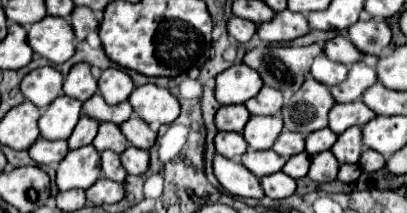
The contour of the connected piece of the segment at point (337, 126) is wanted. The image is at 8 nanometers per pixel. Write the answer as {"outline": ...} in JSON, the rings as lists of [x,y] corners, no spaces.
{"outline":[[[356,100],[352,104],[336,104],[330,112],[330,124],[328,128],[336,134],[342,134],[350,126],[364,126],[368,120],[372,120],[376,114],[368,110],[362,100]]]}

